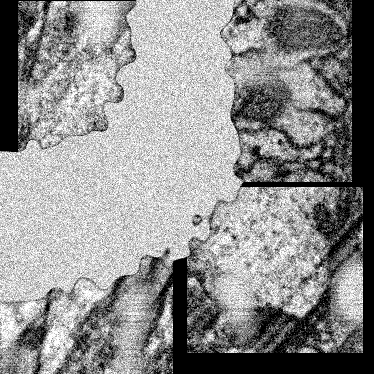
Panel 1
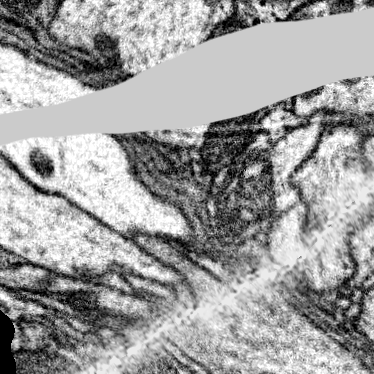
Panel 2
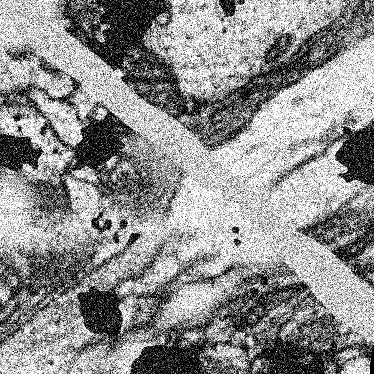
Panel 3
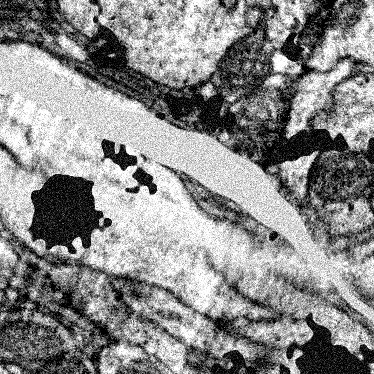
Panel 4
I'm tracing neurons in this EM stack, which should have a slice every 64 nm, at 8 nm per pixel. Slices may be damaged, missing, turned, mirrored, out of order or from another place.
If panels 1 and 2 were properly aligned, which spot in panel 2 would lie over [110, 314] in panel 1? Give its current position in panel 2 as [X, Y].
[39, 261]

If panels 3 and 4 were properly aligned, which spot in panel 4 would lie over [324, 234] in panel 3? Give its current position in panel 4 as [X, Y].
[50, 276]

